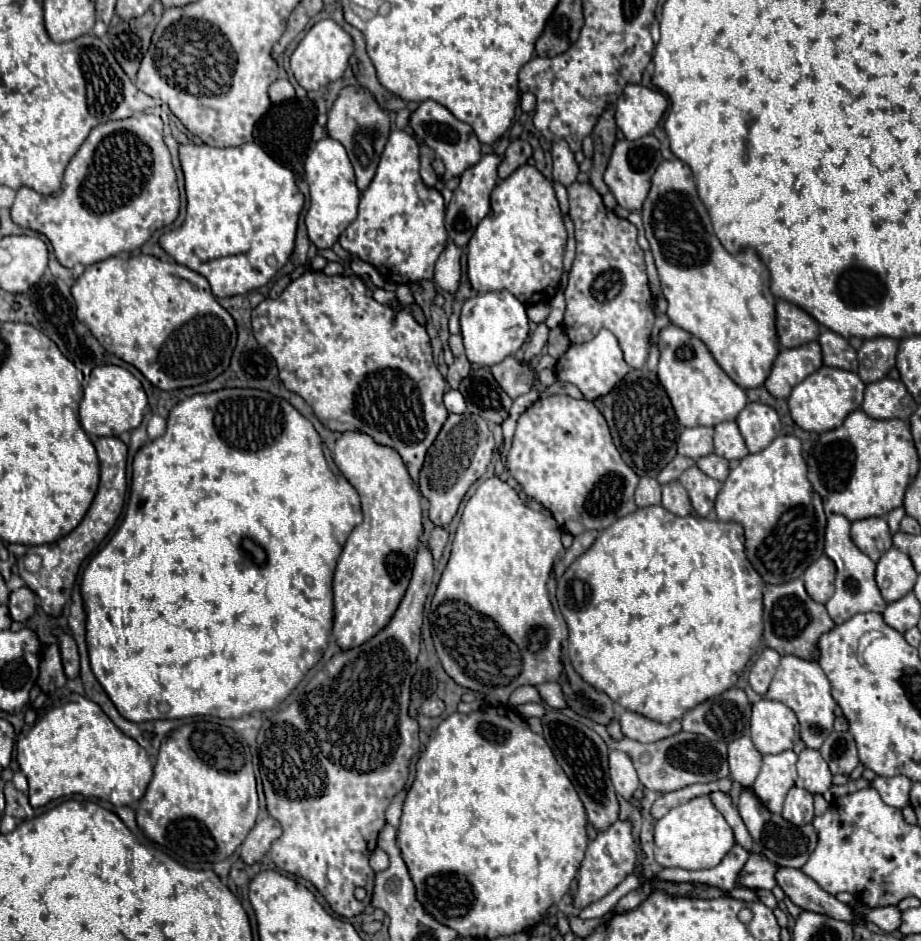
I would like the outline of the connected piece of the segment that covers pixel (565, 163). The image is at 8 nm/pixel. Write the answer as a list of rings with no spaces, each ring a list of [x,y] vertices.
[[[558,140],[552,144],[552,162],[554,162],[554,172],[552,178],[564,186],[572,184],[578,176],[578,164],[574,160],[574,152],[566,142]]]

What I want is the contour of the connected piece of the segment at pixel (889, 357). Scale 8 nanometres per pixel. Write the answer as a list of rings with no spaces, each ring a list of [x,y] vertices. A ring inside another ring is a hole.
[[[872,338],[864,340],[862,348],[858,350],[858,376],[868,384],[876,382],[894,368],[898,354],[898,340],[892,338]]]

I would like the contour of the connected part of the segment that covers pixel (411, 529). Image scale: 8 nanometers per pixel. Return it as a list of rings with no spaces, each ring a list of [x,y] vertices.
[[[344,432],[336,440],[334,464],[358,490],[364,520],[344,544],[334,572],[334,636],[342,650],[354,648],[380,632],[398,608],[414,566],[422,534],[422,496],[410,478],[400,454],[378,446],[374,438]]]

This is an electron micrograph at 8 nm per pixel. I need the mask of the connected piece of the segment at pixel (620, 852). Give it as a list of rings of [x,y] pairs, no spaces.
[[[616,820],[606,830],[600,830],[598,836],[588,844],[586,856],[578,868],[578,890],[572,896],[576,908],[586,908],[592,902],[598,902],[602,896],[612,892],[628,874],[634,870],[636,862],[636,838],[632,834],[632,820]]]

